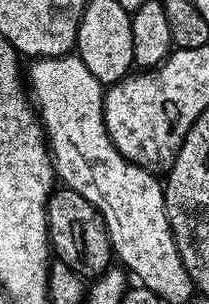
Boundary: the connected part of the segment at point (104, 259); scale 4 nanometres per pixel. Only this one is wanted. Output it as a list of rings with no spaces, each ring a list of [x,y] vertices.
[[[57,187],[48,199],[48,239],[55,259],[80,276],[99,278],[113,267],[112,243],[102,214],[74,190]]]

